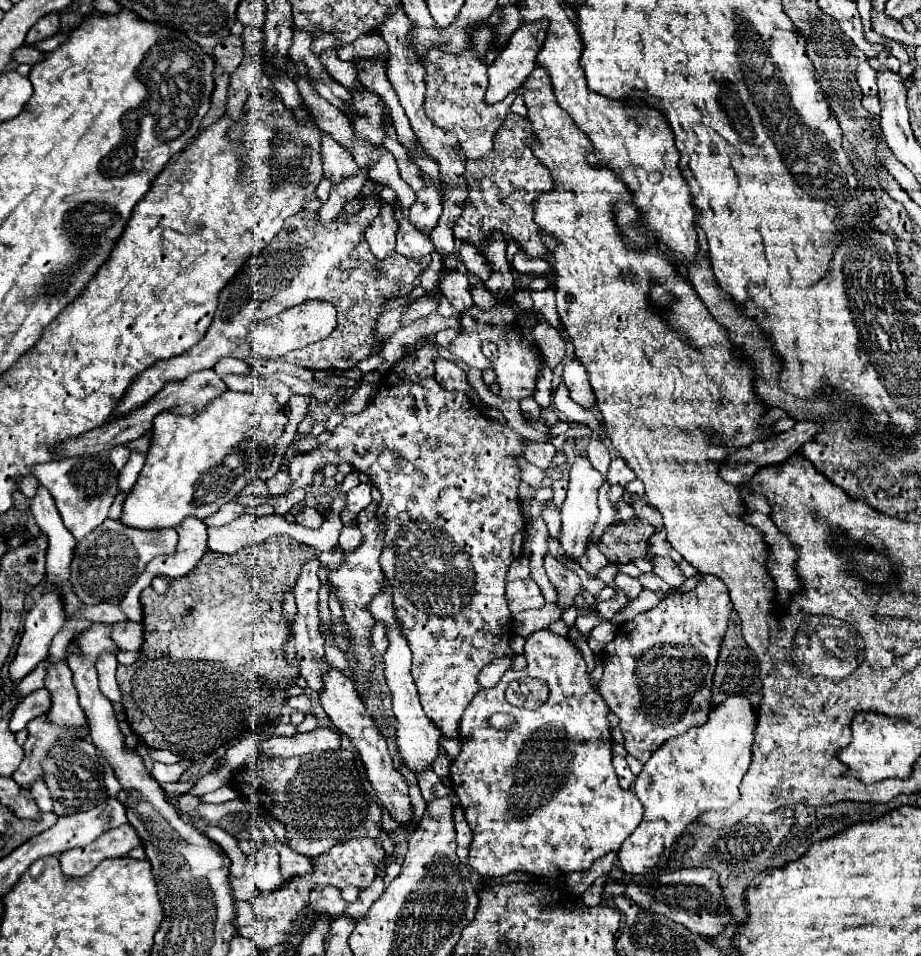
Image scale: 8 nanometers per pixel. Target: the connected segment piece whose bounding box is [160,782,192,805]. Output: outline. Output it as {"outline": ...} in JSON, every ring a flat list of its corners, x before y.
{"outline":[[160,783,160,787,164,789,164,791,168,791,168,793,172,793,174,797,170,799,174,805,176,805,176,795,180,795,180,793,186,793,188,789,191,789,192,785,190,783]]}

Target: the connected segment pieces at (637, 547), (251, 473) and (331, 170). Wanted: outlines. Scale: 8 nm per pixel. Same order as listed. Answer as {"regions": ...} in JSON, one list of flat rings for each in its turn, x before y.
{"regions":[[[642,519,612,523,602,535,598,549,610,563,630,563,648,553,648,539,654,527]],[[226,391,212,399,200,415,184,417,174,413,160,413,152,423,150,449,146,465,138,475,134,487,126,493,122,503,120,523,142,531,160,531,166,527,178,527,186,517,204,519,216,513,224,503,232,501,252,479,270,467,274,457,276,439,284,433,286,415,282,405,270,391,258,393,236,393]],[[326,131,320,133,322,135,322,163,324,163,324,177,330,179,336,184,346,177,350,177,352,173,358,173,360,167,356,165,354,157,350,155,348,149,344,149,342,145,338,145,332,135,328,135]]]}

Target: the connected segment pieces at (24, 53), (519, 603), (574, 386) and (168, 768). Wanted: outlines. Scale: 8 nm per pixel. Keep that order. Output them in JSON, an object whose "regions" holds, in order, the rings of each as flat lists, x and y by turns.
{"regions":[[[20,47,20,49,16,49,14,51,14,59,18,61,18,63,28,63,28,65,34,65,34,63,40,63,42,59,44,59,44,53,42,51,38,51,38,49,34,49,34,47]],[[532,577,512,581,506,585,506,601,510,611,516,615,526,609,540,609,544,605,544,597,540,593,540,587]],[[570,359,564,365,564,383,570,389,570,397,584,409,590,409,596,405,590,381,588,381,588,371,578,359]],[[155,762,152,767,152,773,158,781,178,781,178,777,184,773,182,765,178,763,166,765,160,762]]]}

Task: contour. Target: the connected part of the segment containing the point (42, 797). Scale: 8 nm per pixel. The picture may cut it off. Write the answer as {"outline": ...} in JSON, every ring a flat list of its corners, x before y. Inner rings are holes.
{"outline":[[36,781,36,785,32,785,30,793,42,811,54,811,54,799,52,799,48,787,44,785,44,781]]}

